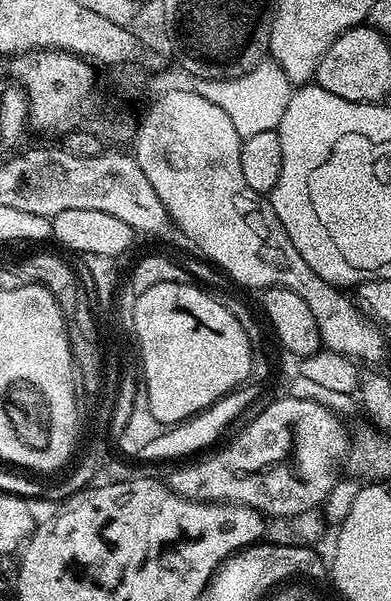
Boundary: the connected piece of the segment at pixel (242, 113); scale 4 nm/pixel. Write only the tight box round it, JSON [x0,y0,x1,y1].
[191,58,291,138]

